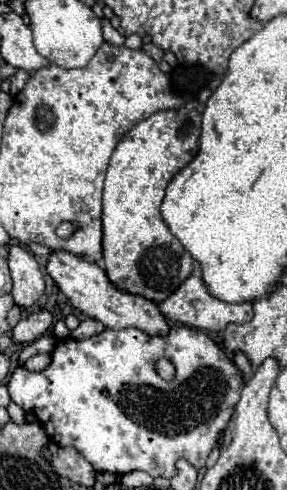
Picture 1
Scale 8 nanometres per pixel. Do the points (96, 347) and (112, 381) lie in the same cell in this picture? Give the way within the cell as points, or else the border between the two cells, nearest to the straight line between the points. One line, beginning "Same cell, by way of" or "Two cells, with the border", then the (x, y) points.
Same cell, by way of (109, 363)

